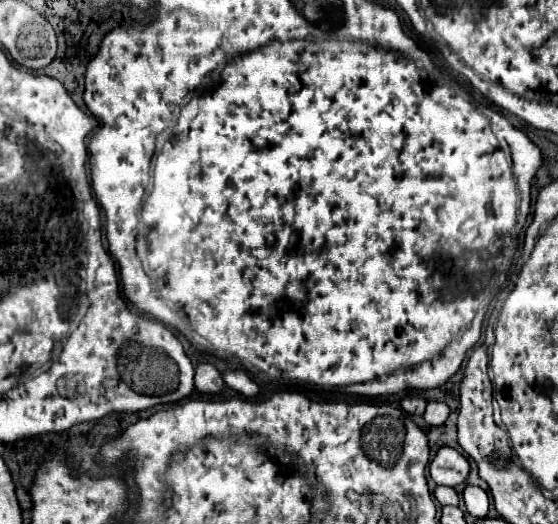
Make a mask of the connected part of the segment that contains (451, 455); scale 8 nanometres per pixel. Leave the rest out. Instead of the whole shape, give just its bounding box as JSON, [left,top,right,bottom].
[429,447,471,487]

